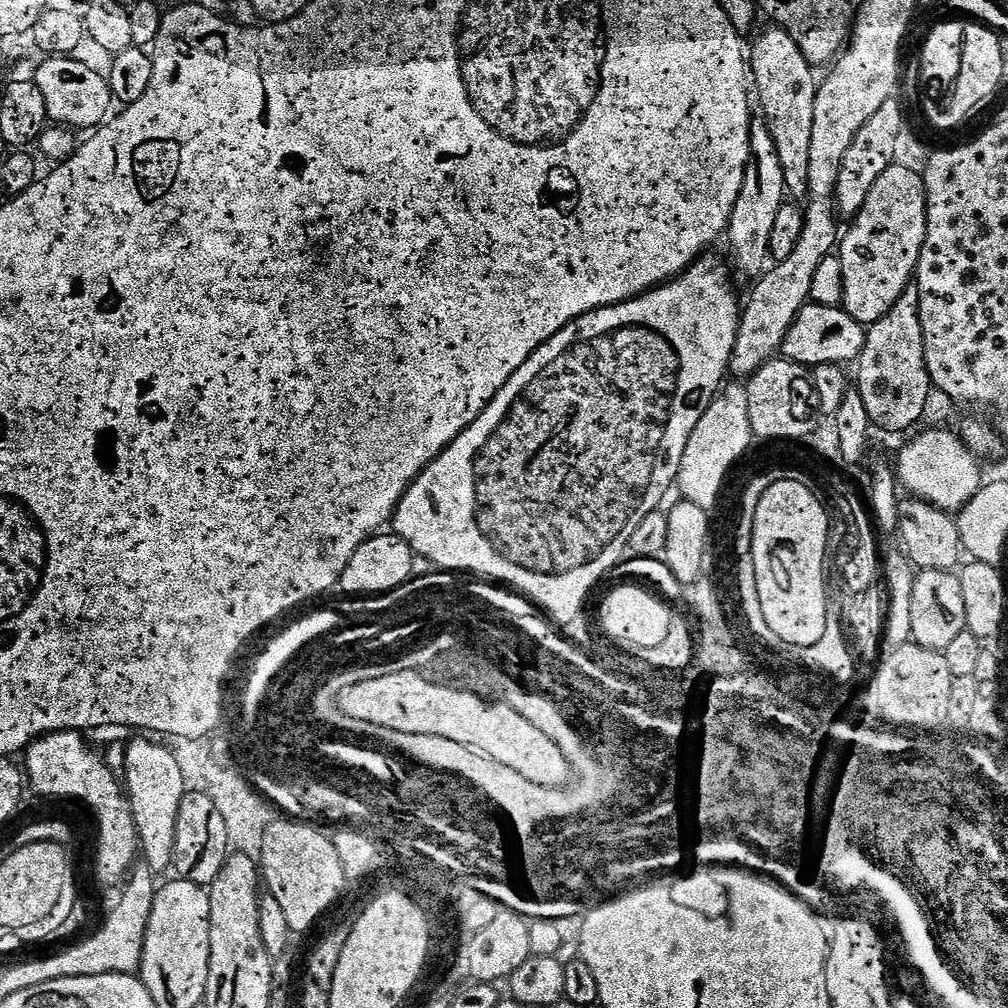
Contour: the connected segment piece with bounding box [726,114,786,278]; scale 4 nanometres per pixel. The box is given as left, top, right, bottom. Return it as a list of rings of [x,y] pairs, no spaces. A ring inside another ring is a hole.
[[[760,114],[751,117],[749,125],[748,161],[742,174],[741,189],[734,202],[732,217],[728,223],[726,241],[732,247],[732,256],[736,264],[746,275],[756,278],[765,271],[770,257],[770,233],[778,210],[786,203],[786,191],[783,180],[782,164],[775,150],[767,122]]]

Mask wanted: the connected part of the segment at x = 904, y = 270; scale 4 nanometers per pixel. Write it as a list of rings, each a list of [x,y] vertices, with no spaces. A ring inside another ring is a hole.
[[[903,162],[891,164],[874,182],[862,210],[851,221],[838,244],[844,296],[842,307],[859,324],[872,325],[891,309],[909,283],[926,242],[924,177]]]

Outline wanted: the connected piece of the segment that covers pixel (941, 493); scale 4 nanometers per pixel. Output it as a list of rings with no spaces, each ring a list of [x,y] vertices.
[[[932,428],[912,440],[900,452],[900,461],[894,468],[898,473],[901,485],[909,488],[911,495],[918,500],[925,500],[936,508],[942,508],[952,514],[964,507],[974,498],[974,494],[982,487],[980,480],[980,464],[975,452],[963,439],[959,440],[952,432],[944,428]]]

